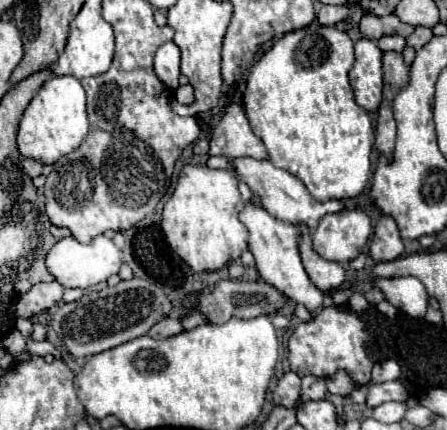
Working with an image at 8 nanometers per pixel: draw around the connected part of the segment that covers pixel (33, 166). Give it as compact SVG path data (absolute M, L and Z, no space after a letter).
M25 157L25 159L21 161L21 165L23 165L23 171L25 171L29 177L37 177L37 175L41 175L41 171L43 171L43 165L41 165L39 161L35 161L35 159L29 159L29 157Z

